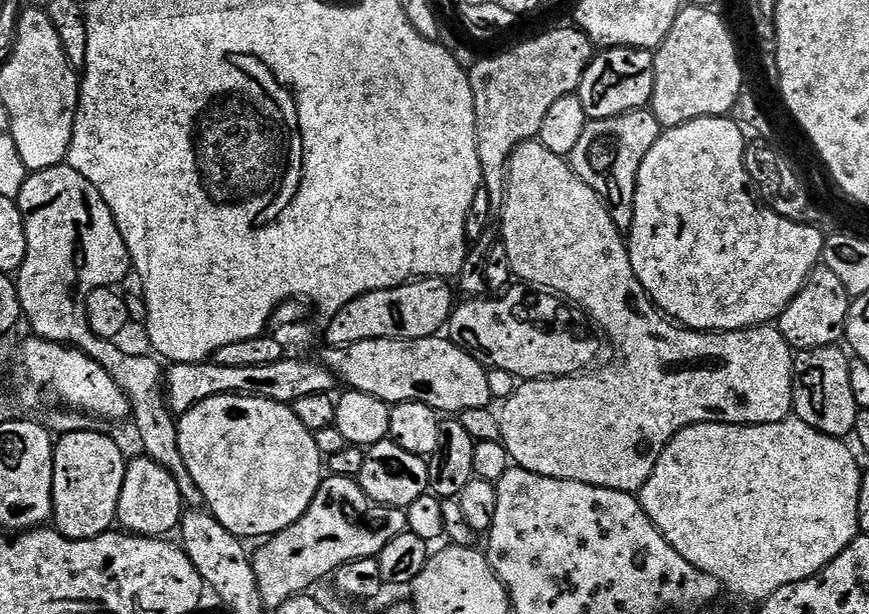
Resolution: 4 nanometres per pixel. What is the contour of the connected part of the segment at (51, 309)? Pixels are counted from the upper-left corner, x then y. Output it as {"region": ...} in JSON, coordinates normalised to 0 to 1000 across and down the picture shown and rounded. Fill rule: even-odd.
{"region":[[[76,264],[62,270],[61,274],[54,274],[47,280],[38,280],[33,285],[32,292],[29,293],[25,305],[23,305],[23,314],[16,322],[18,327],[18,336],[23,342],[23,350],[29,353],[28,360],[28,379],[30,381],[30,414],[28,417],[28,425],[23,428],[21,438],[21,448],[17,451],[18,471],[21,472],[21,485],[23,487],[23,507],[25,510],[26,520],[32,521],[32,528],[37,533],[36,546],[38,549],[56,554],[60,560],[77,560],[84,567],[93,568],[99,575],[99,578],[105,580],[108,590],[113,590],[113,596],[117,596],[117,603],[122,603],[122,609],[127,609],[127,616],[131,616],[133,624],[139,635],[143,637],[143,645],[147,651],[147,661],[150,666],[151,682],[154,686],[157,682],[157,697],[161,702],[161,717],[166,721],[166,730],[163,730],[165,741],[169,743],[171,749],[182,752],[183,756],[189,756],[191,746],[189,744],[189,730],[194,730],[194,733],[201,733],[205,726],[205,707],[203,705],[203,692],[205,689],[204,679],[200,676],[197,664],[193,661],[193,653],[191,650],[191,640],[189,635],[189,619],[186,617],[186,599],[184,606],[185,588],[183,585],[176,583],[174,578],[170,580],[151,580],[147,573],[142,573],[137,567],[137,559],[125,557],[123,554],[114,554],[109,544],[104,537],[104,531],[99,524],[99,511],[97,510],[97,484],[102,482],[108,472],[114,469],[123,469],[125,466],[137,464],[137,456],[143,456],[153,441],[152,423],[147,419],[147,402],[143,393],[140,379],[136,375],[133,366],[133,355],[130,352],[124,327],[117,322],[117,316],[113,308],[110,308],[106,298],[99,290],[94,290],[94,283],[90,283],[90,277],[82,274]]]}

